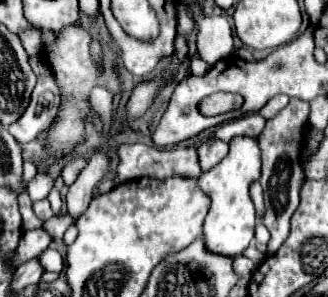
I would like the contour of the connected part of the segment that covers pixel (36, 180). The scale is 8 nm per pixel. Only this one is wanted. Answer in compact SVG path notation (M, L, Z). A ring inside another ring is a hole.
M37 171L37 175L27 183L27 189L29 189L29 195L33 201L39 201L39 199L45 199L53 187L55 179L49 177L47 173L41 173Z

